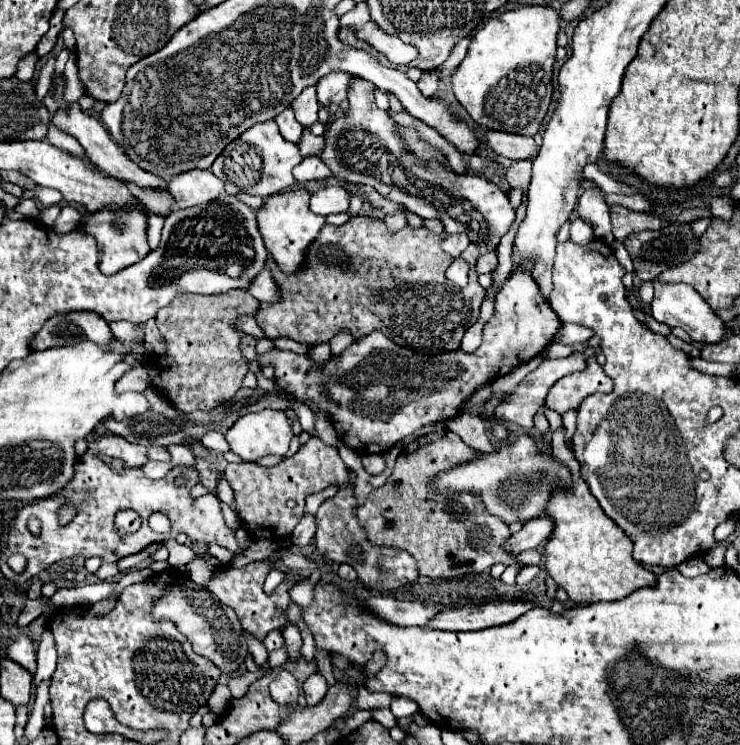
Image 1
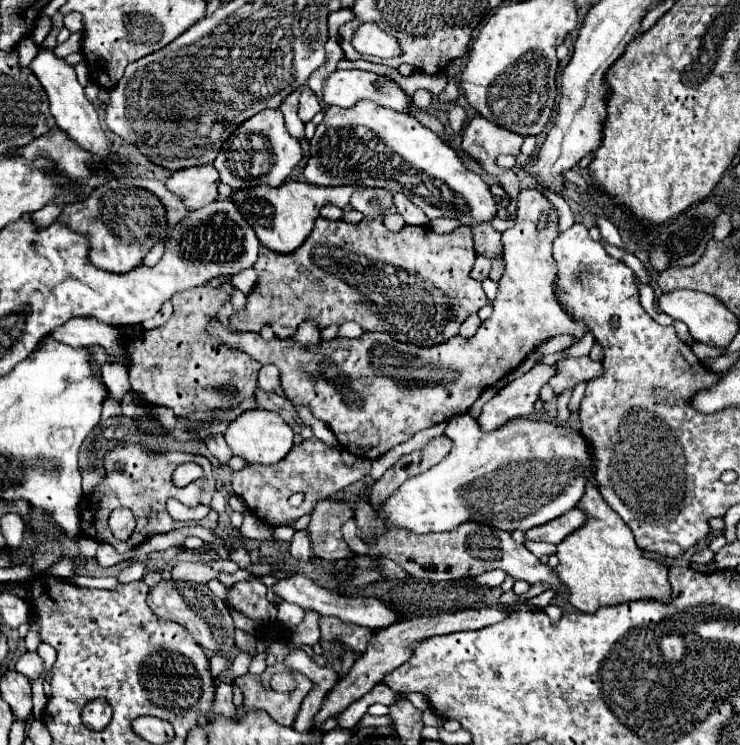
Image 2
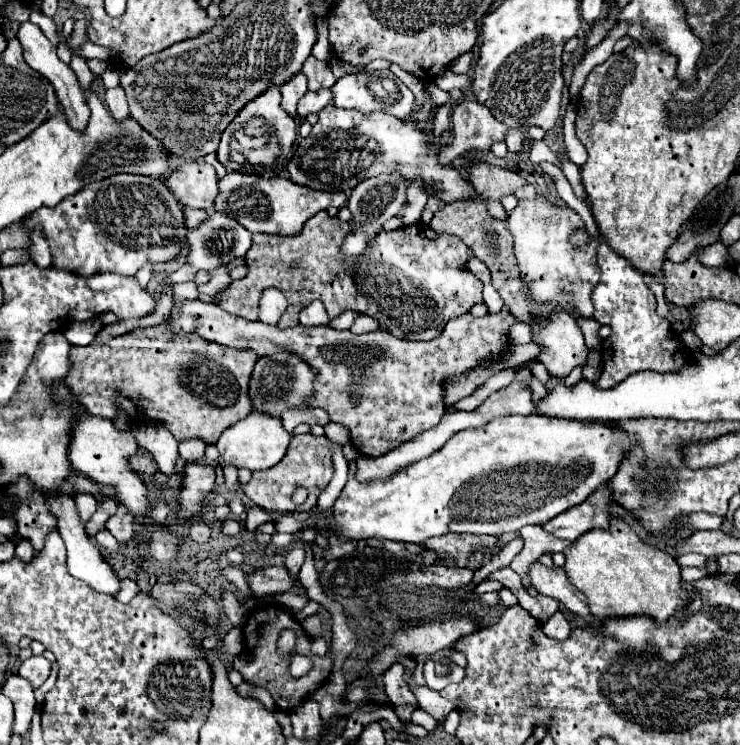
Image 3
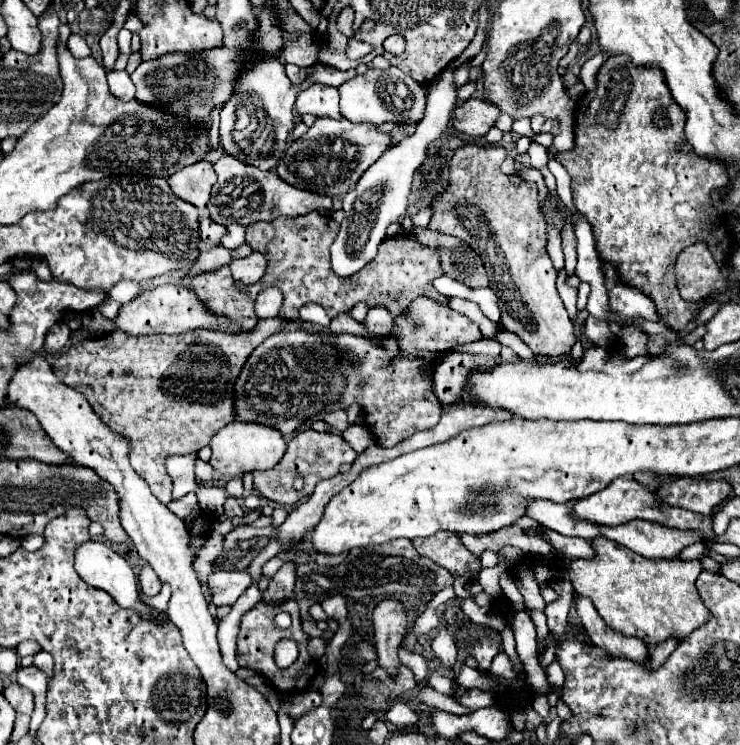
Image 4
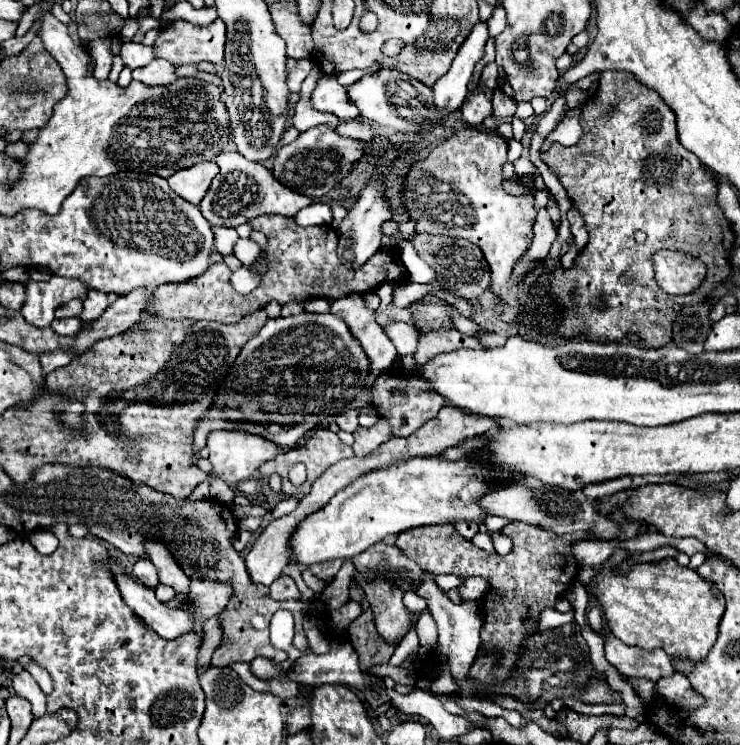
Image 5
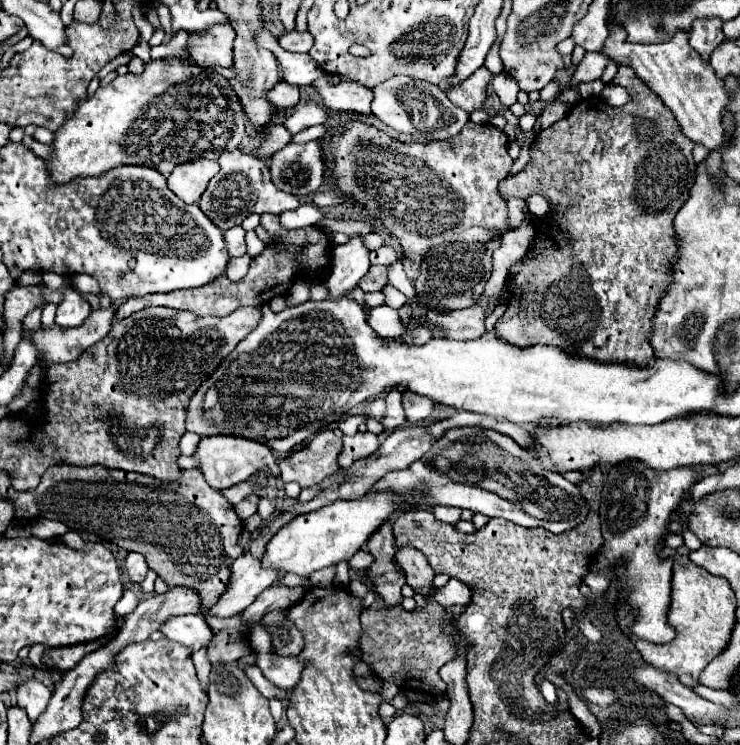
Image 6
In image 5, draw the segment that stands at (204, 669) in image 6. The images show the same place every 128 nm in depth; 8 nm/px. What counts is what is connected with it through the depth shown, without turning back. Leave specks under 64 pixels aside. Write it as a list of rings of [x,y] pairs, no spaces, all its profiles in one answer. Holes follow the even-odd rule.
[[[212,616],[208,620],[204,620],[204,644],[200,648],[200,656],[198,656],[198,664],[202,668],[208,666],[208,660],[212,656],[212,652],[220,646],[222,642],[222,628],[220,628],[220,618]]]

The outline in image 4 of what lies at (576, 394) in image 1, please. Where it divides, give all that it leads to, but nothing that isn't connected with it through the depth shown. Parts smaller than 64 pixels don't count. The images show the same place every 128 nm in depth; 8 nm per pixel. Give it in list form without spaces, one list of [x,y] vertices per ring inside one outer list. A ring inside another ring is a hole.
[[[466,144],[464,148],[458,148],[450,164],[448,190],[432,196],[430,200],[434,214],[428,228],[432,232],[460,238],[474,252],[480,254],[490,278],[490,288],[500,298],[502,326],[506,330],[518,334],[518,338],[524,340],[536,356],[544,356],[552,360],[568,358],[572,346],[576,344],[576,334],[574,334],[574,324],[568,318],[564,302],[556,290],[556,270],[546,252],[546,222],[540,214],[538,190],[534,182],[522,182],[518,186],[512,184],[510,178],[500,172],[500,164],[504,158],[506,158],[506,150],[502,146],[480,148],[476,144]]]

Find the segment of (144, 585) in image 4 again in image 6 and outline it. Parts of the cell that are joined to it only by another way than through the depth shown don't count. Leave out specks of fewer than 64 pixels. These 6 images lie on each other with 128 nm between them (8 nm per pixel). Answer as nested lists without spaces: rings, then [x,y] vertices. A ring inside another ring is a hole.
[[[136,552],[128,554],[128,558],[126,558],[126,568],[128,568],[128,576],[130,576],[130,580],[134,580],[134,582],[140,584],[140,582],[146,578],[148,564],[146,564],[144,556],[140,556],[140,554],[136,554]]]

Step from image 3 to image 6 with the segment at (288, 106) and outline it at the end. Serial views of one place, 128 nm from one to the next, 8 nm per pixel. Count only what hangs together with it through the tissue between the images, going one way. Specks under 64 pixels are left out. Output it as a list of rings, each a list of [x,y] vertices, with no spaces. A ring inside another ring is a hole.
[[[260,30],[256,42],[276,56],[282,68],[282,80],[290,86],[308,86],[312,80],[316,80],[316,76],[322,74],[322,68],[310,58],[310,54],[285,51],[279,46],[276,36],[272,36],[268,30]]]

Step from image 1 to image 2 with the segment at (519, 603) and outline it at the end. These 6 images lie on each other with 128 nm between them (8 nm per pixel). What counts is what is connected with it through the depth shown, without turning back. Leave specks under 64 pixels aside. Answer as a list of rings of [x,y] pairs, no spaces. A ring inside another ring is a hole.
[[[480,608],[480,610],[460,610],[460,612],[446,612],[446,614],[434,614],[434,616],[418,616],[410,620],[402,620],[400,624],[394,624],[392,628],[380,630],[372,636],[368,650],[354,662],[352,670],[340,678],[340,682],[328,692],[320,712],[314,716],[312,728],[320,728],[328,718],[334,718],[342,714],[354,700],[362,698],[366,692],[370,692],[378,682],[384,680],[388,672],[392,672],[396,666],[404,664],[410,658],[410,648],[430,636],[440,636],[440,634],[452,634],[460,630],[480,630],[484,626],[496,624],[500,620],[508,618],[508,612],[502,608]]]

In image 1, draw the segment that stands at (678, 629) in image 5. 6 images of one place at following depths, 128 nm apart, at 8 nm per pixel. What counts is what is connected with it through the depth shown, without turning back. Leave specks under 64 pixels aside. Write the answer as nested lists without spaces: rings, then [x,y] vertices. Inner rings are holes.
[[[564,440],[550,442],[550,446],[554,458],[570,470],[572,488],[556,488],[546,506],[546,516],[554,522],[554,530],[544,546],[544,568],[548,576],[554,578],[554,582],[564,588],[570,600],[576,604],[622,600],[638,588],[654,586],[656,576],[632,560],[632,542],[628,536],[620,532],[620,528],[616,528],[616,524],[604,516],[600,504],[596,504],[596,498],[580,476],[580,466],[572,450]]]

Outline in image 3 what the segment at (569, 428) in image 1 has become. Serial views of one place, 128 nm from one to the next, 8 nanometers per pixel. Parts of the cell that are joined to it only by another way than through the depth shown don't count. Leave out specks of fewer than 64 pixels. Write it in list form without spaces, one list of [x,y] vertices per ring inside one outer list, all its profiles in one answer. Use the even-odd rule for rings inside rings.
[[[589,349],[588,359],[586,365],[583,367],[582,376],[590,382],[596,382],[601,374],[602,357],[598,350]]]

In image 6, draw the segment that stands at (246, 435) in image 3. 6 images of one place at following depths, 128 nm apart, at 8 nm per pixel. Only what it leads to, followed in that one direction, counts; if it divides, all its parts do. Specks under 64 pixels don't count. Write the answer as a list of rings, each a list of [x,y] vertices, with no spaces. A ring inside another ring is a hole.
[[[208,436],[202,438],[198,444],[198,452],[194,454],[200,464],[202,464],[202,474],[206,478],[206,482],[212,488],[230,488],[234,484],[240,484],[244,480],[250,480],[256,472],[274,466],[274,454],[266,444],[248,440],[248,438],[240,438],[240,436]]]

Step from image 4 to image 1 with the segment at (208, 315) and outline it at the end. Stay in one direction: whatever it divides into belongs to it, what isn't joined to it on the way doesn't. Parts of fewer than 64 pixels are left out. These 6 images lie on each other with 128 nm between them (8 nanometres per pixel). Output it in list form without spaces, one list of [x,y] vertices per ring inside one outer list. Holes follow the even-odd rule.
[[[516,272],[508,276],[502,290],[496,296],[496,312],[494,316],[484,324],[484,338],[482,346],[474,354],[464,354],[462,350],[456,352],[444,352],[438,356],[424,356],[416,354],[404,346],[394,344],[382,332],[372,332],[364,340],[358,340],[356,344],[350,344],[346,352],[340,356],[332,356],[324,366],[314,368],[314,362],[308,356],[294,354],[294,352],[282,352],[272,348],[270,352],[256,356],[260,366],[274,364],[276,368],[276,384],[284,388],[286,392],[292,392],[294,396],[300,396],[300,400],[312,400],[312,408],[320,408],[328,414],[332,420],[340,440],[344,440],[350,448],[354,448],[358,454],[380,454],[390,450],[396,442],[404,440],[412,432],[416,432],[420,426],[440,420],[450,420],[460,412],[462,402],[466,402],[476,388],[490,384],[492,380],[512,372],[512,368],[520,366],[522,362],[534,358],[540,354],[554,338],[556,330],[560,328],[560,318],[548,304],[542,302],[540,290],[536,288],[536,282],[526,272]],[[330,390],[330,400],[326,400],[324,392]]]

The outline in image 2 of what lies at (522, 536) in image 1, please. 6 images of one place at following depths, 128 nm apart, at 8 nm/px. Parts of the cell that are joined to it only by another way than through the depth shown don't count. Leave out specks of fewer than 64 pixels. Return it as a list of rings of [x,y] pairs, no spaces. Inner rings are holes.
[[[574,508],[558,518],[554,518],[552,522],[546,522],[546,524],[540,524],[536,528],[530,528],[526,532],[526,540],[530,542],[548,542],[548,544],[558,544],[562,542],[574,528],[580,528],[584,524],[586,516]]]

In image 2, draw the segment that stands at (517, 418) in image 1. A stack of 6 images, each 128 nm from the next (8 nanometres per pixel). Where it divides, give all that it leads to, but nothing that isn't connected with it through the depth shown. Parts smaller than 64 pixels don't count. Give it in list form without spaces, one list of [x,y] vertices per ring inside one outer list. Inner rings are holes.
[[[536,364],[524,376],[508,382],[486,406],[478,418],[482,430],[490,432],[504,426],[508,420],[526,418],[534,412],[534,402],[540,398],[540,388],[556,374],[556,366]]]

